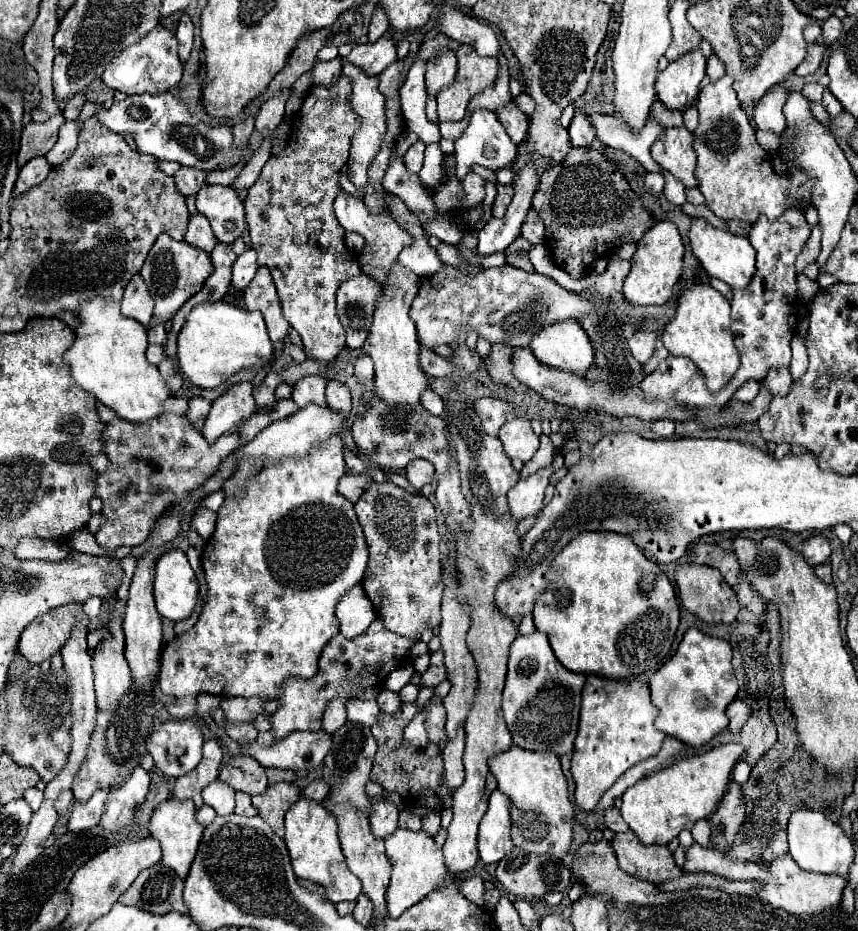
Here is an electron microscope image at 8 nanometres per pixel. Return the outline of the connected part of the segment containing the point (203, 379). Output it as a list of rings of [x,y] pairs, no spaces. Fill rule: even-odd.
[[[224,300],[198,304],[178,334],[180,372],[198,388],[216,388],[244,368],[264,368],[274,354],[264,318],[260,312],[236,308]]]

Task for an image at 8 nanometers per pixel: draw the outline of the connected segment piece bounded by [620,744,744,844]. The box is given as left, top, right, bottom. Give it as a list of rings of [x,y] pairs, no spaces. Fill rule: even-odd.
[[[722,744],[708,752],[682,758],[672,766],[638,780],[622,794],[622,818],[644,844],[668,844],[682,828],[692,828],[700,818],[708,818],[722,800],[734,764],[742,758],[742,744]]]

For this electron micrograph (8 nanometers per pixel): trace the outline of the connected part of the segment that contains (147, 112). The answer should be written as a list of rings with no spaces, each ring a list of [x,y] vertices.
[[[134,94],[126,96],[122,102],[114,102],[110,108],[98,104],[94,112],[100,124],[116,134],[130,134],[136,142],[136,150],[142,154],[156,156],[158,160],[180,162],[182,166],[194,166],[198,170],[222,170],[238,162],[244,162],[248,146],[232,148],[232,130],[228,126],[208,126],[188,112],[186,104],[166,94]]]

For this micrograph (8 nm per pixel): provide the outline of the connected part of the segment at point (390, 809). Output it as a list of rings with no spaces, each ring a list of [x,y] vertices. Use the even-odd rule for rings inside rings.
[[[380,800],[372,804],[370,826],[376,838],[386,838],[398,828],[398,808],[390,800]]]

